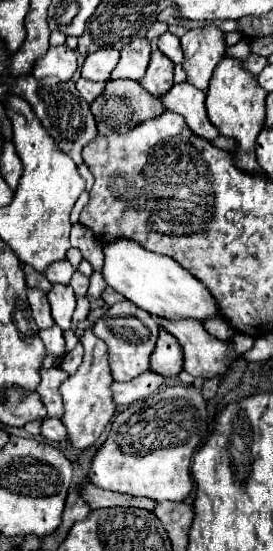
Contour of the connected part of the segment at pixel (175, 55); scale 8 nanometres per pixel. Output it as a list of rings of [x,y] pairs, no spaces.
[[[165,31],[165,33],[159,37],[157,45],[159,45],[159,51],[165,53],[173,63],[181,63],[181,61],[183,61],[183,51],[181,51],[181,47],[179,47],[179,37],[177,37],[177,35],[171,35],[169,31]]]

